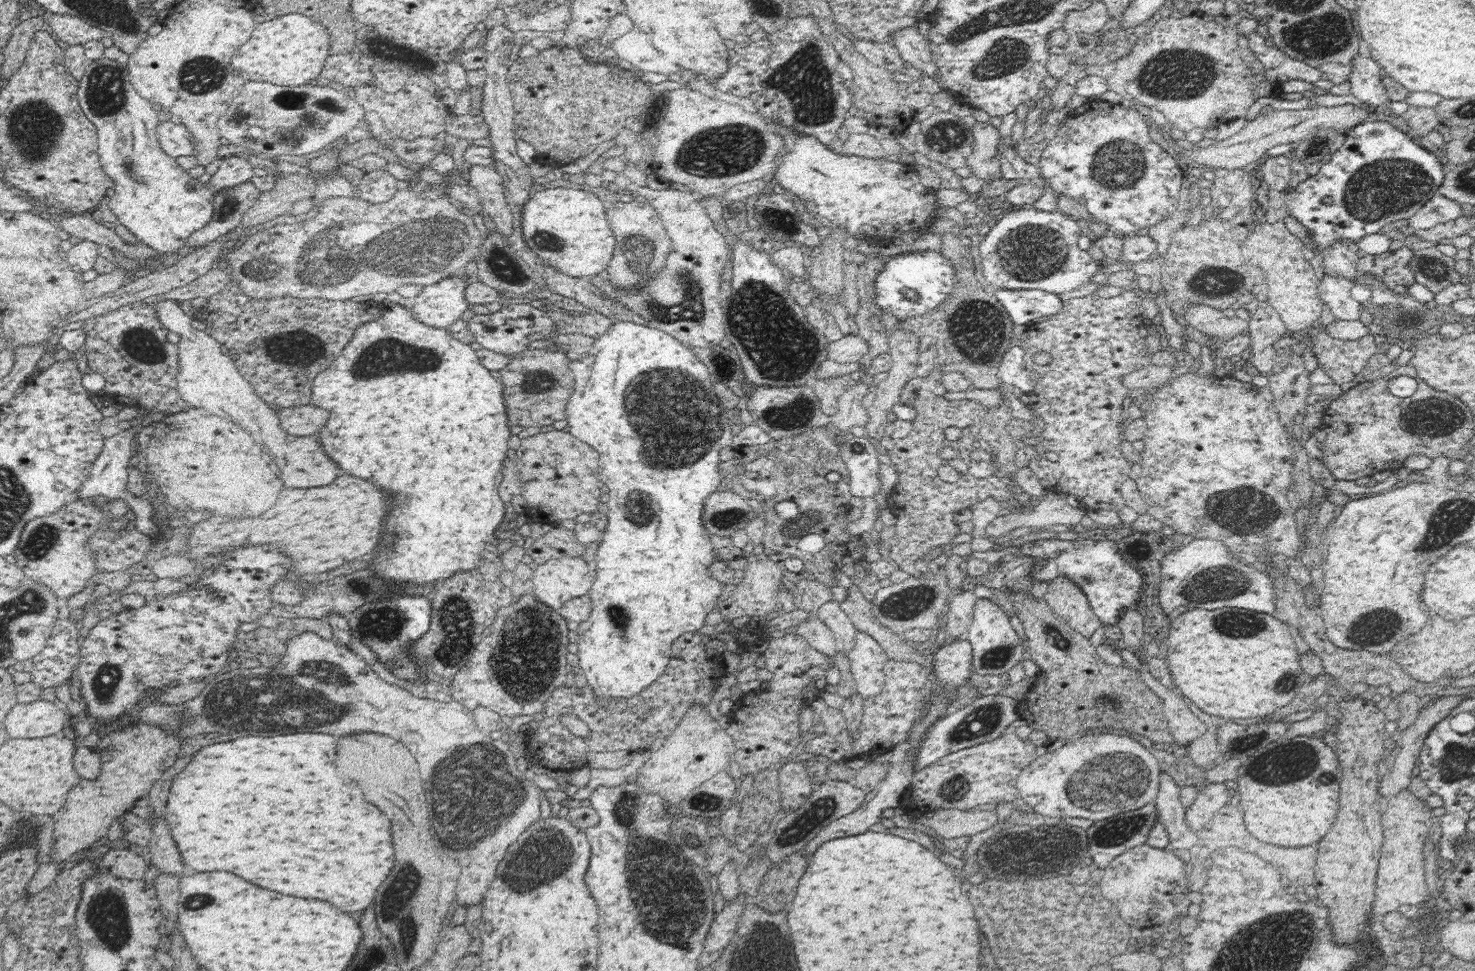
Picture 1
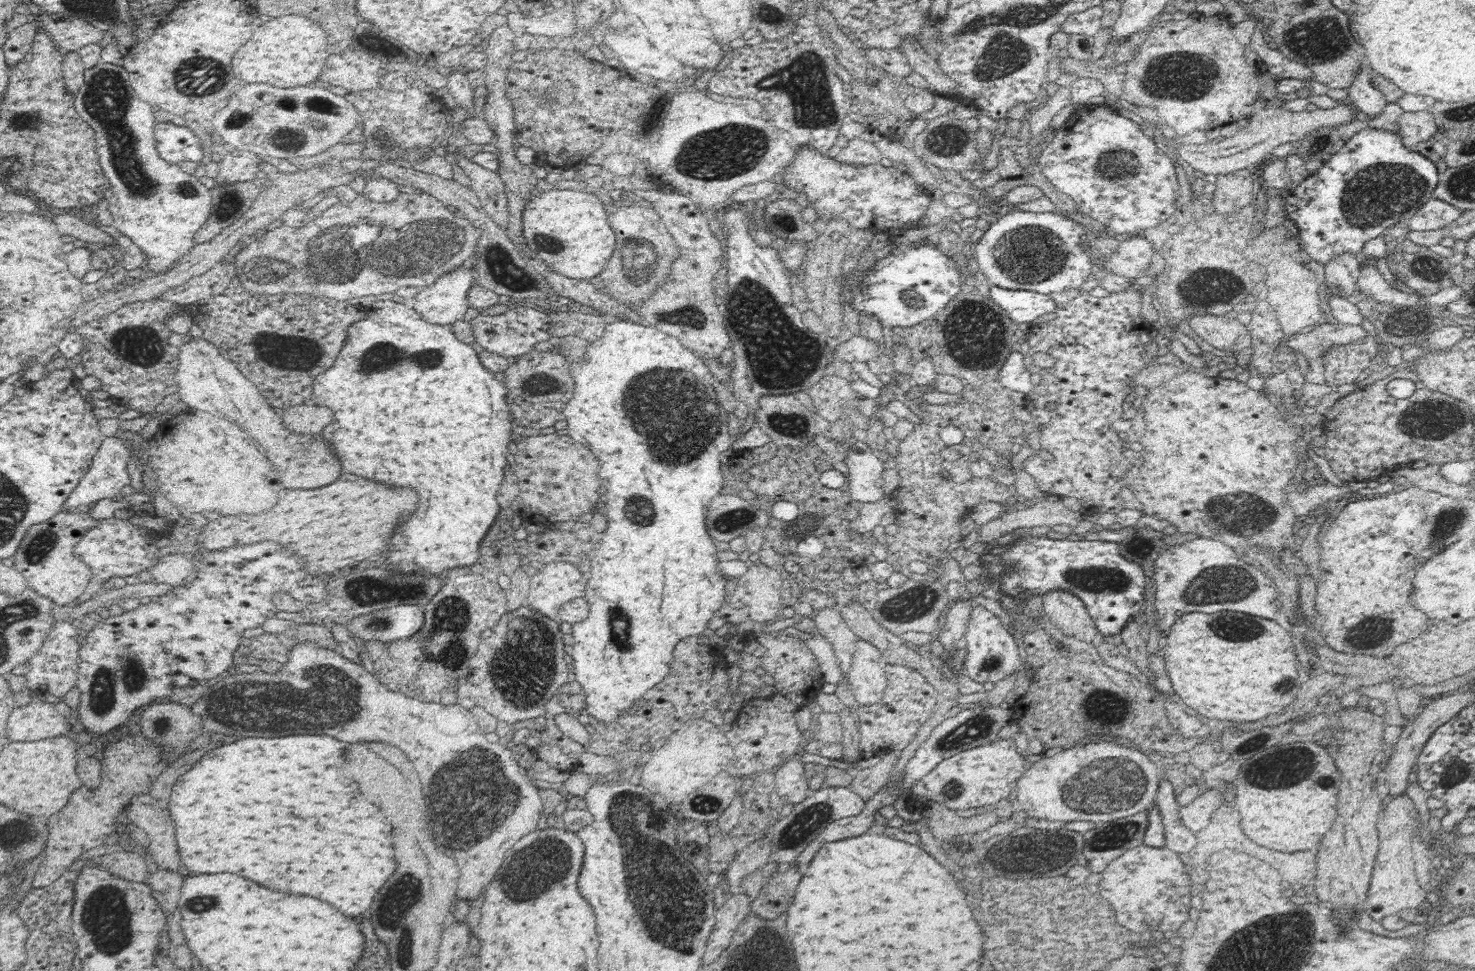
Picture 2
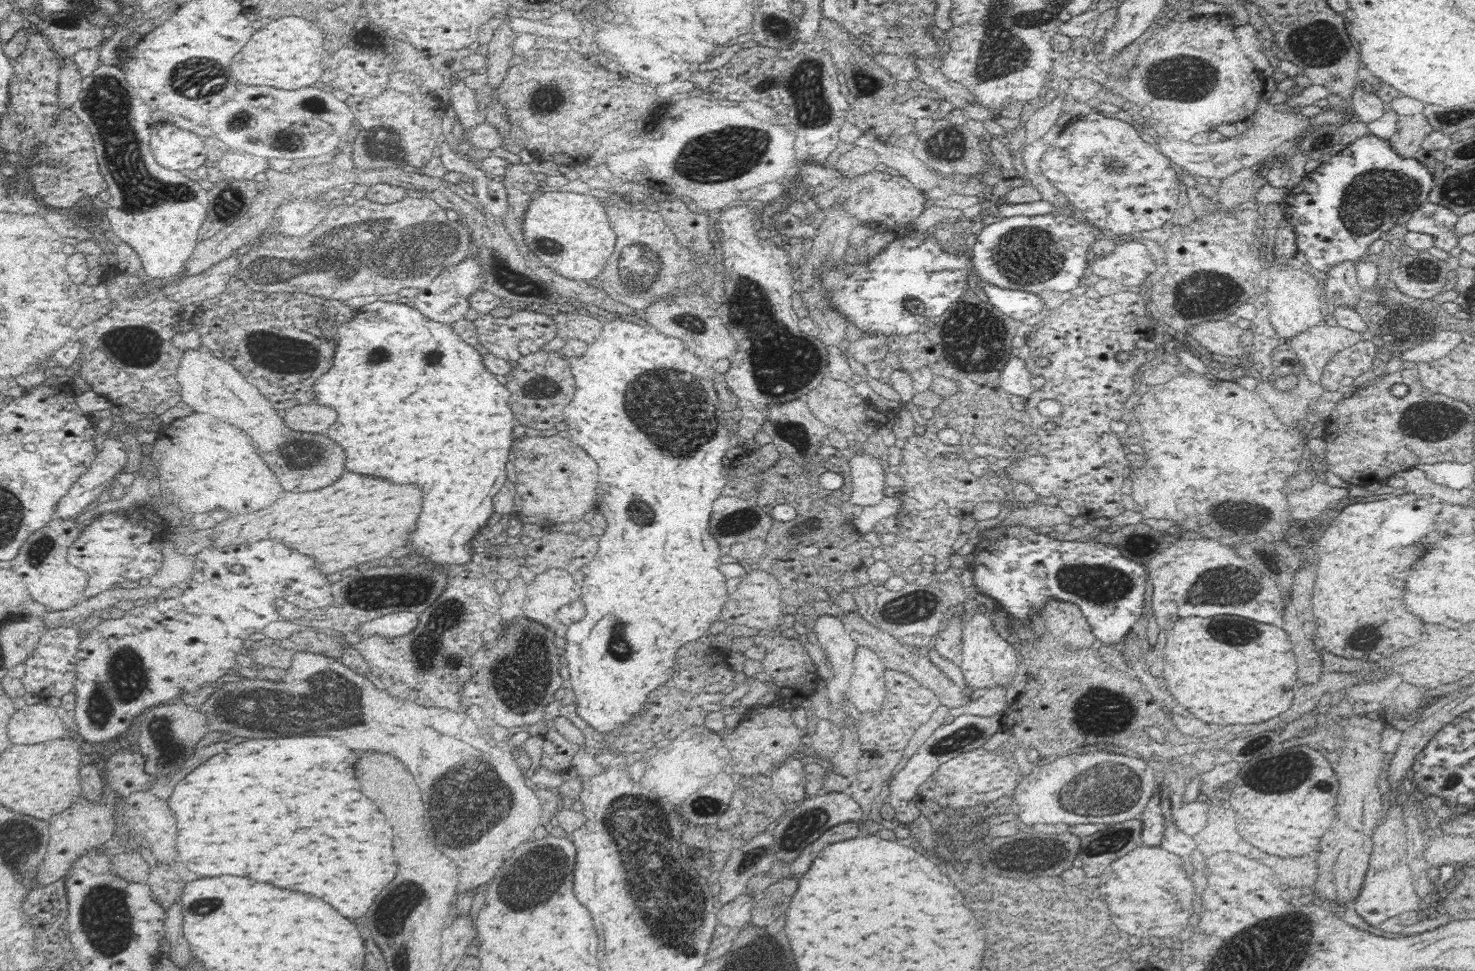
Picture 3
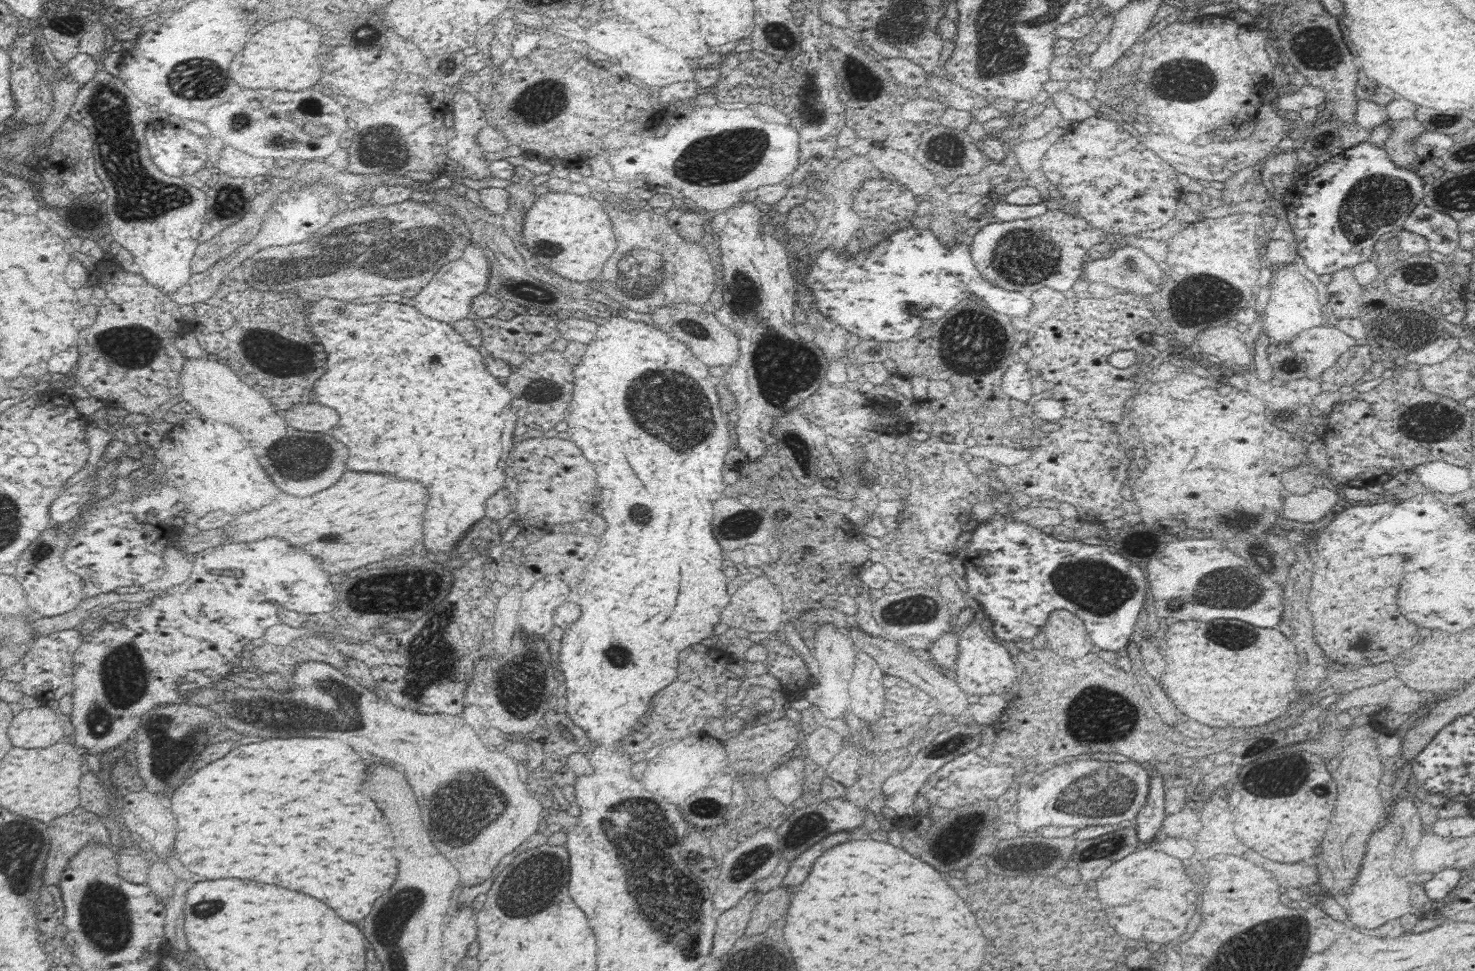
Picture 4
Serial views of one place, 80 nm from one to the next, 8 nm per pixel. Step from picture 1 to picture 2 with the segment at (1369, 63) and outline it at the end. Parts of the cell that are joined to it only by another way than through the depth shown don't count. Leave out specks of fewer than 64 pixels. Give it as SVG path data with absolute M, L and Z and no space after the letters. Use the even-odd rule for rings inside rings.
M1362 62L1358 74L1347 89L1351 106L1362 118L1371 119L1380 115L1389 103L1386 97L1370 83L1373 72L1368 63Z

